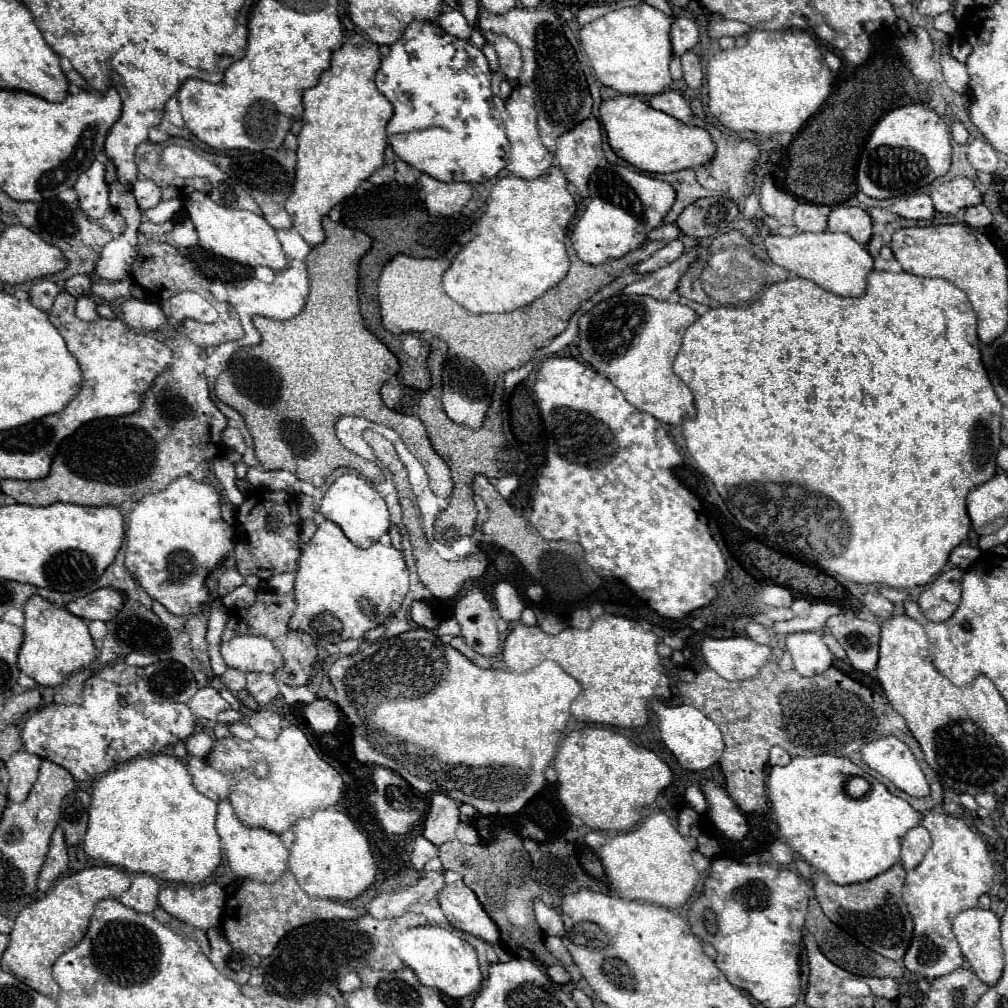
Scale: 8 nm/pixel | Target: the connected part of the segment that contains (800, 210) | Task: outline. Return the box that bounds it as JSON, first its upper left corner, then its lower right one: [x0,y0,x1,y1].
[795,203,827,231]

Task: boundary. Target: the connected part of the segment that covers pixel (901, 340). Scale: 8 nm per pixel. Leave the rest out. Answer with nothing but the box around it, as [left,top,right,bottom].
[673,271,1001,589]

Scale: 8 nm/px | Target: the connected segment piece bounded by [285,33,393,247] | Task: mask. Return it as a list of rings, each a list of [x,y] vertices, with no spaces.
[[[354,33],[331,55],[331,67],[321,73],[319,83],[303,93],[305,113],[303,129],[297,137],[297,177],[293,193],[285,201],[285,209],[291,215],[293,229],[297,229],[311,247],[323,243],[325,239],[321,219],[345,197],[351,197],[359,183],[371,177],[371,173],[383,165],[383,151],[387,147],[385,125],[393,115],[393,105],[375,87],[375,73],[379,69],[379,63],[379,47],[375,43],[367,43],[363,35]]]

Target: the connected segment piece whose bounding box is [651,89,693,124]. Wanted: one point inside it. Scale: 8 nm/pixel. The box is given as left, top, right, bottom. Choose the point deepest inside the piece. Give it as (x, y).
(673, 103)

